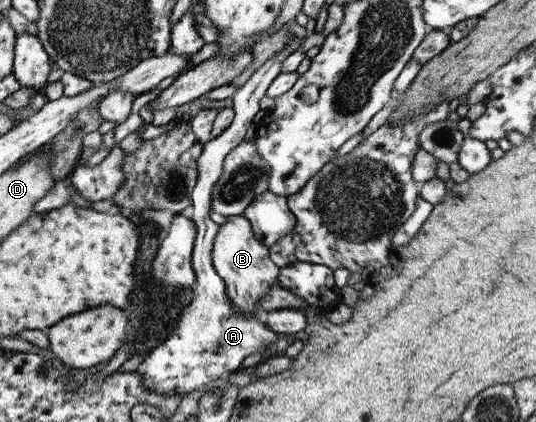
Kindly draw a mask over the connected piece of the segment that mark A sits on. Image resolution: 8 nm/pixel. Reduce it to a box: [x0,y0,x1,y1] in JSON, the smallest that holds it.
[137,30,315,397]

